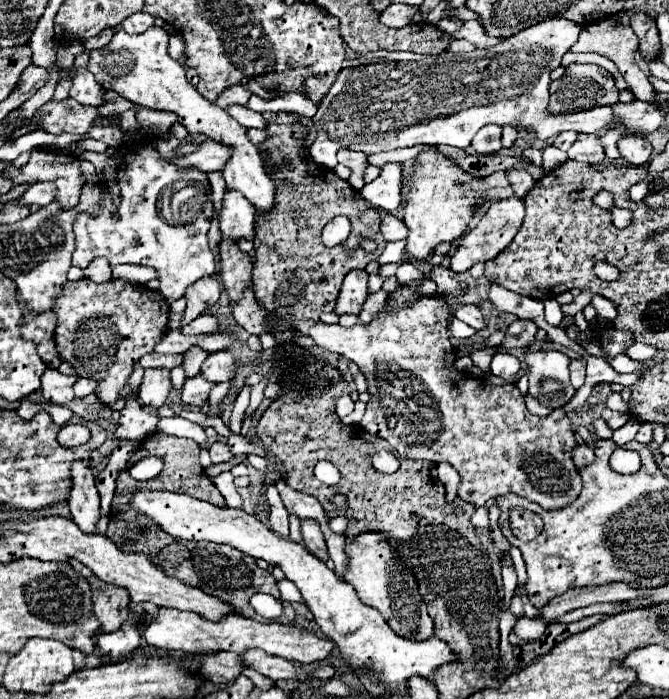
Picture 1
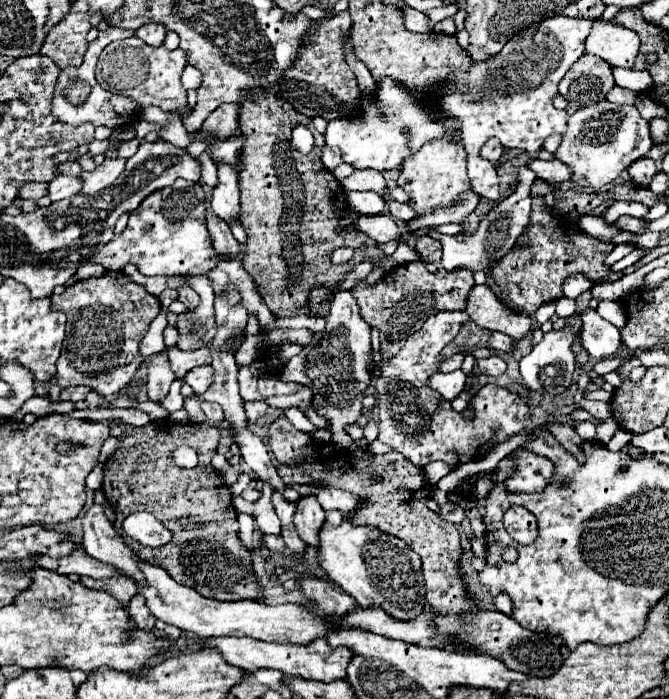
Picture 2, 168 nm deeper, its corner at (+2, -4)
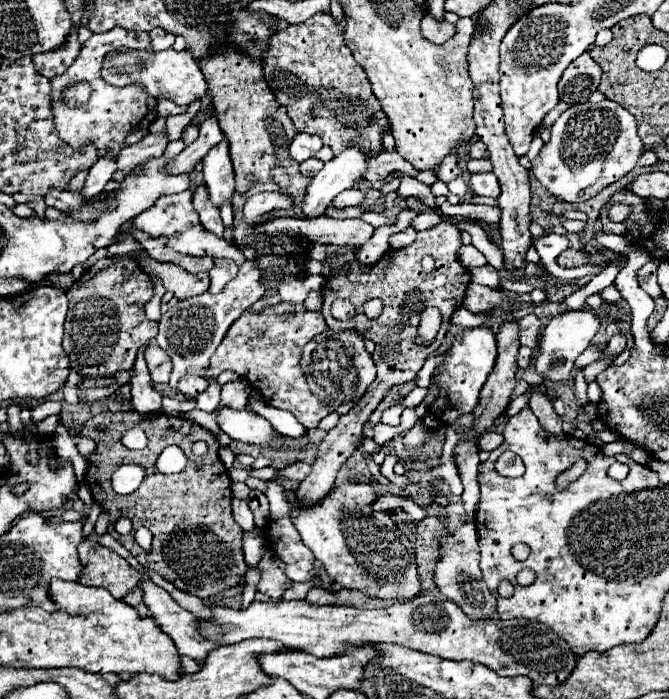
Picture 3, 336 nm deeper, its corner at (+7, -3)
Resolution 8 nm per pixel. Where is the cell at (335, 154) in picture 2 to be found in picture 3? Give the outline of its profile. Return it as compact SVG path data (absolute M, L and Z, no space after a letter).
M302 132L302 134L296 134L294 136L294 140L290 144L290 156L296 162L304 162L304 160L312 158L320 148L322 148L322 140L320 138Z

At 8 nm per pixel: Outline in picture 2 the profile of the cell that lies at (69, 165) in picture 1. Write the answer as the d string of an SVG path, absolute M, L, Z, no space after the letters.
M105 159L101 165L97 165L93 171L81 171L81 193L83 195L95 195L97 191L109 187L123 171L125 159Z

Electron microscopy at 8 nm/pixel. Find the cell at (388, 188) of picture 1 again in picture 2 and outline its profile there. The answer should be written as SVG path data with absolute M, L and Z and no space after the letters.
M349 191L347 201L349 209L361 215L377 215L385 211L385 199L381 199L375 191Z

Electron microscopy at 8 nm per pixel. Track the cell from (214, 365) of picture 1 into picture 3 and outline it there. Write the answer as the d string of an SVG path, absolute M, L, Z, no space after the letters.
M186 374L180 382L178 382L178 390L184 392L184 394L190 394L190 396L198 396L206 390L208 386L208 380L206 378L200 378L200 376L194 376L194 374Z

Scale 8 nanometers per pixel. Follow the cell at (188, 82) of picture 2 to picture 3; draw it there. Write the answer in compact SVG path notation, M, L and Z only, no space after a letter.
M192 102L188 106L186 112L178 114L178 116L170 116L168 118L168 124L166 124L166 134L170 136L170 140L178 140L184 132L184 128L188 126L188 122L192 122L200 112L202 112L202 106L197 106L196 102Z

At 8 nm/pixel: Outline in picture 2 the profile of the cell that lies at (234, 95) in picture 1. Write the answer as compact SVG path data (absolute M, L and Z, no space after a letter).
M227 103L227 105L217 107L217 111L213 111L205 119L201 131L211 133L211 135L221 137L221 139L239 133L239 105L237 103Z

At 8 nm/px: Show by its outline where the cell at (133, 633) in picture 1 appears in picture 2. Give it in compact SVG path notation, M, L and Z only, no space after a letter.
M135 595L131 599L131 603L127 605L127 613L129 613L129 619L135 623L137 629L153 629L155 627L155 619L151 615L151 611L147 609L145 605L145 599L141 595Z

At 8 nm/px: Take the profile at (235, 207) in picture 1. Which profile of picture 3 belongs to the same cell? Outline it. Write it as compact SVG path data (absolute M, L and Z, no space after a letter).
M222 138L206 156L204 156L204 184L210 190L210 200L220 206L234 194L234 170L230 162L228 140Z

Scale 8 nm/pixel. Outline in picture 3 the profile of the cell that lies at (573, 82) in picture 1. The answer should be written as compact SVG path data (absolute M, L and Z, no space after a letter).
M588 52L578 56L562 74L558 82L560 90L560 100L568 104L580 104L586 102L592 92L598 90L602 70L600 66L592 60Z

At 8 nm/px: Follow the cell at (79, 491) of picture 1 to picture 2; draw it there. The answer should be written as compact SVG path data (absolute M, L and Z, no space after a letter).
M91 505L83 515L83 547L91 557L101 559L103 563L113 563L137 583L145 583L145 577L133 559L133 551L107 521L101 505Z

